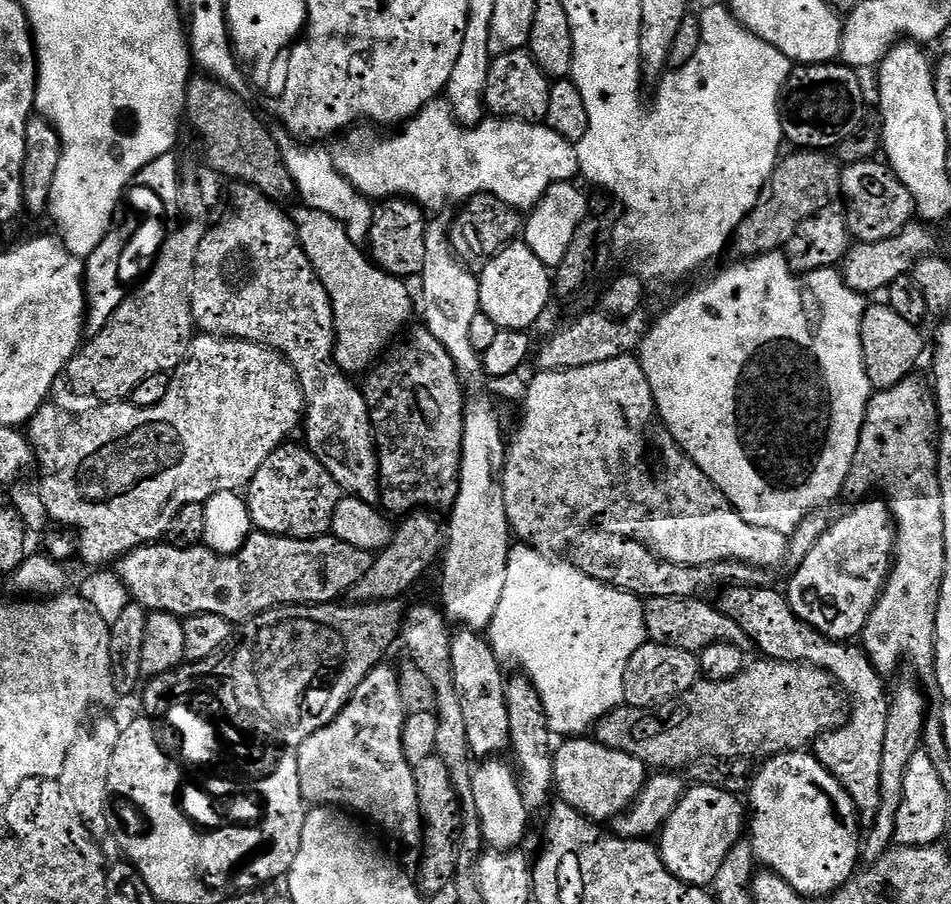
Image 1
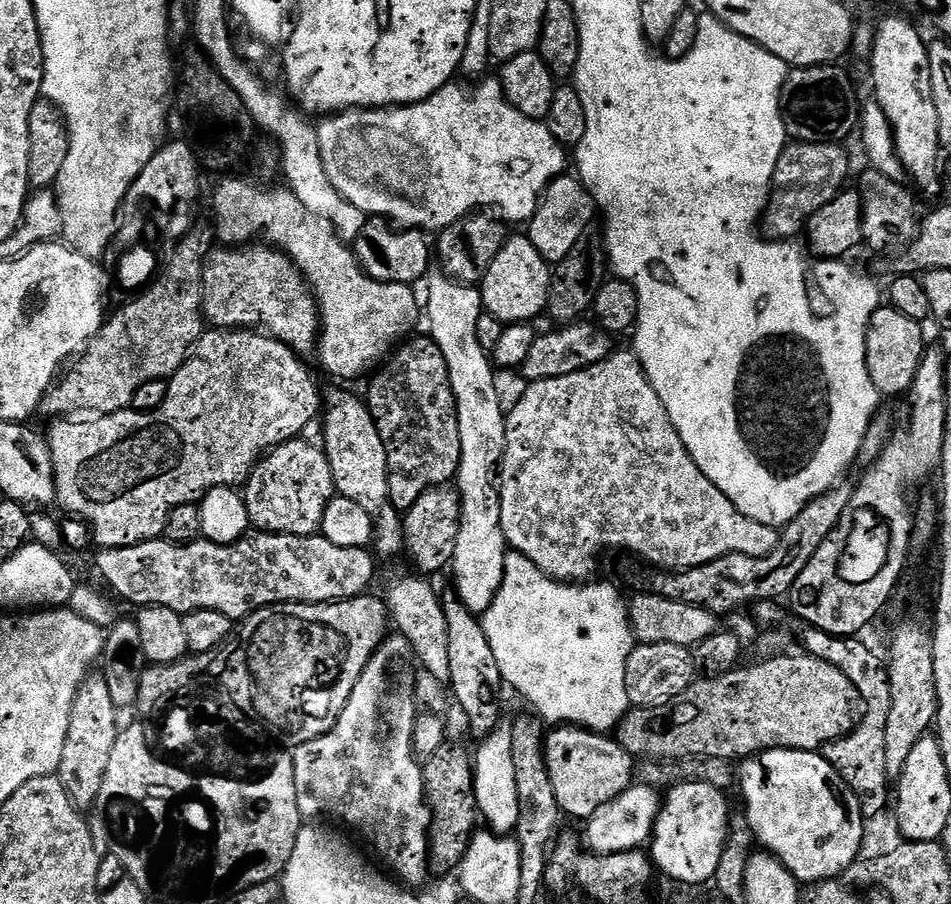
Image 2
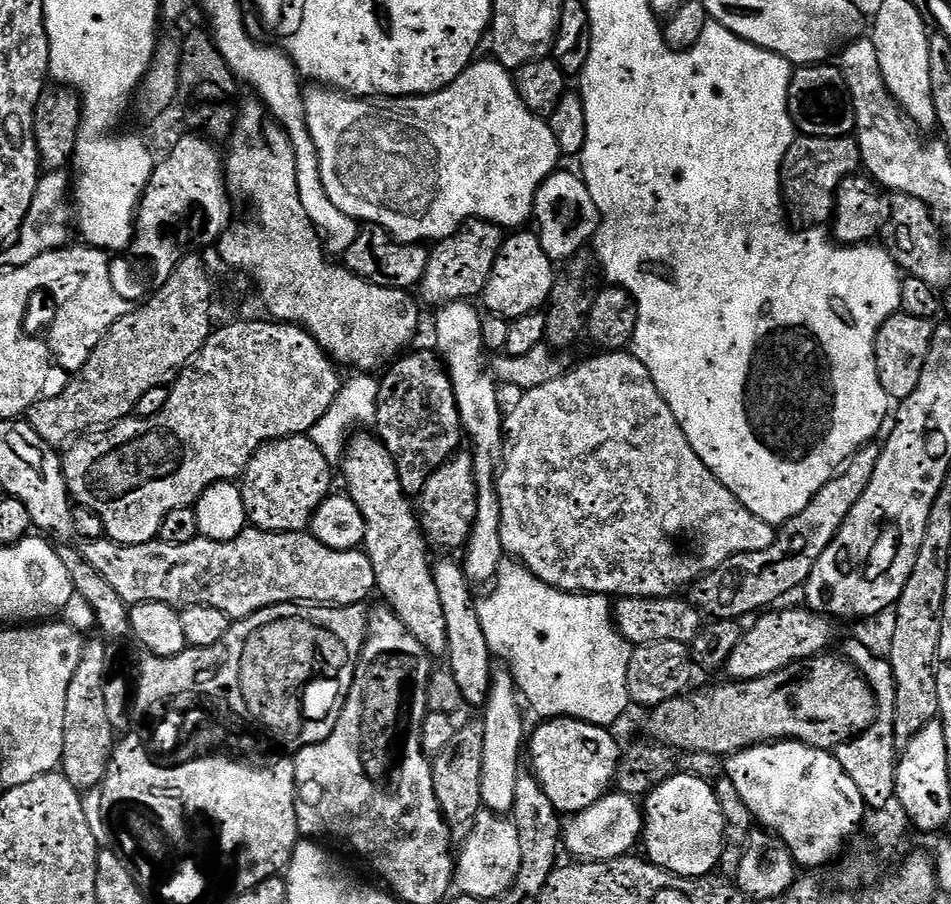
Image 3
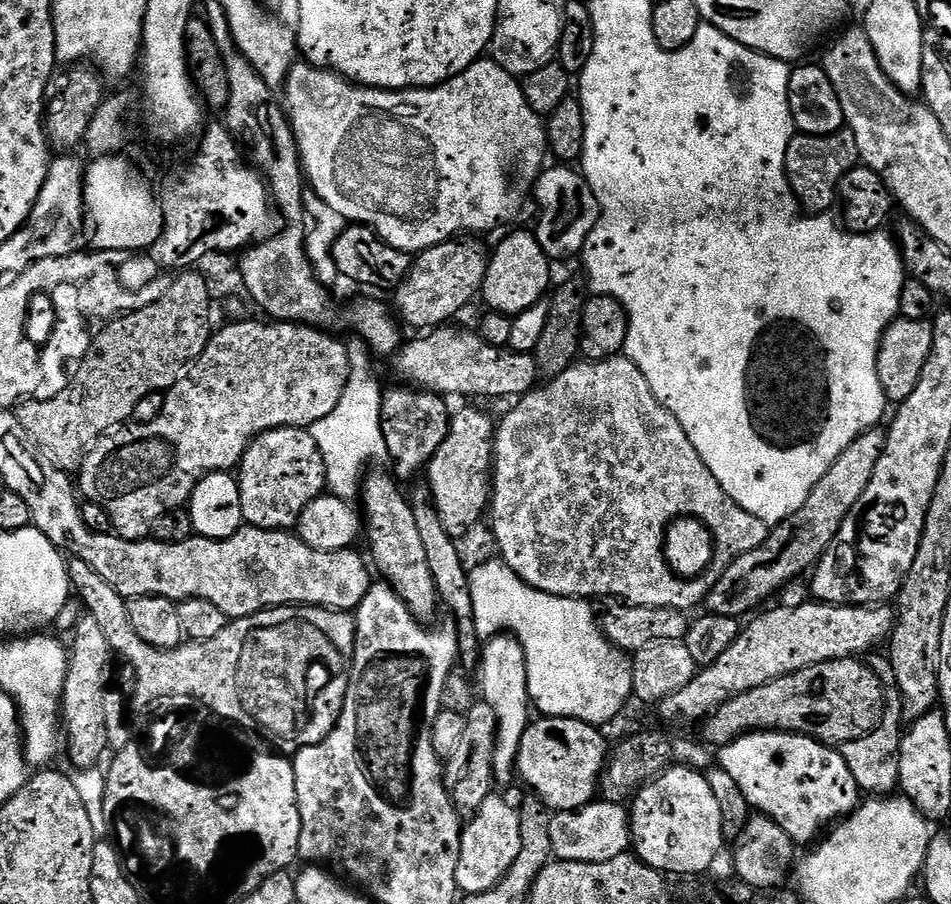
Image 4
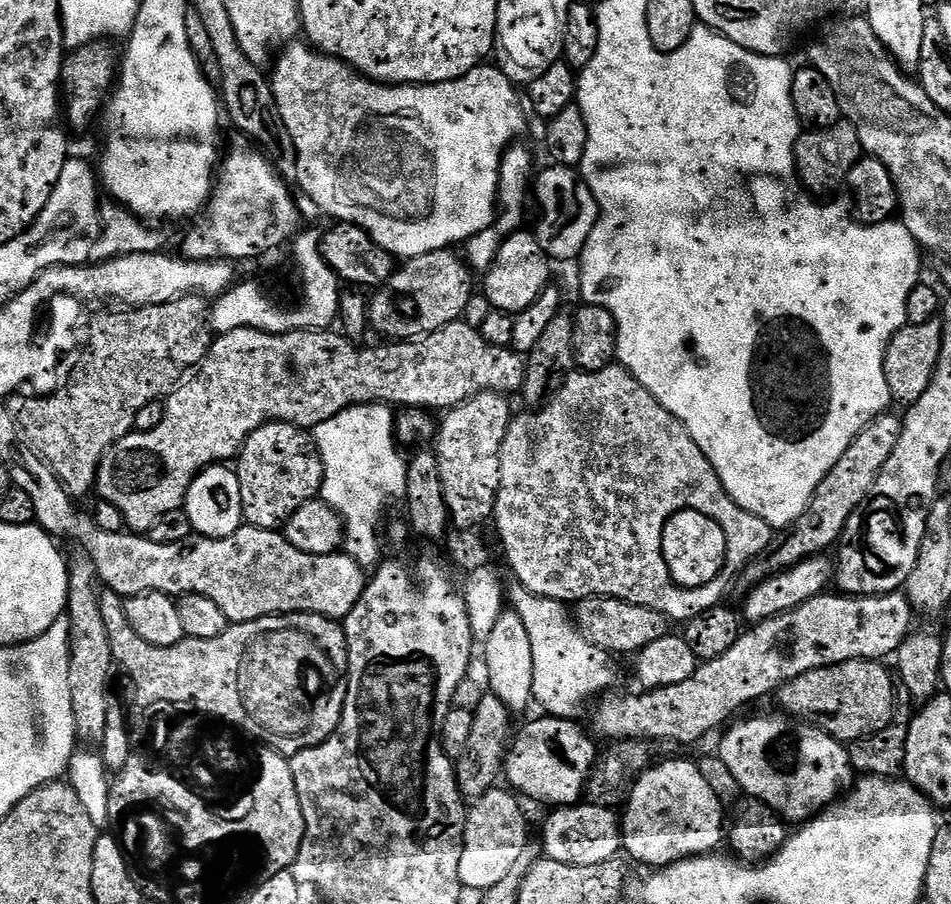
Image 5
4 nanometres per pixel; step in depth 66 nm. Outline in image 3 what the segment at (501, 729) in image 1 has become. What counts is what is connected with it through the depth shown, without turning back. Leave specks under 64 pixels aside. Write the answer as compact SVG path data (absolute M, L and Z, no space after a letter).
M456 558L436 560L432 566L434 586L438 586L438 595L442 598L442 611L446 614L446 636L448 650L447 667L454 674L454 682L464 695L465 705L487 705L492 694L492 674L494 671L494 654L486 642L486 634L482 634L482 618L478 607L478 596L475 596L474 585L464 572L463 563Z

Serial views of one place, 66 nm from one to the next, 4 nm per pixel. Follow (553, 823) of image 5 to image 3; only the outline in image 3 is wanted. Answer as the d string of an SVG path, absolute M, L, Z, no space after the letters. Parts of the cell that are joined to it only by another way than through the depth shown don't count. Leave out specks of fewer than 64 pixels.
M613 790L594 802L594 806L567 817L562 828L562 844L572 855L569 857L580 862L595 862L629 855L635 849L632 847L641 843L643 835L644 810L641 801L635 796Z

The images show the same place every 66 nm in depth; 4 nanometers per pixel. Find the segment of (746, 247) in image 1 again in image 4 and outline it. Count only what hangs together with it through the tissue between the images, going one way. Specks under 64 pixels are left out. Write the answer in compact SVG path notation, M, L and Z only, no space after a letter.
M841 130L829 136L793 135L790 146L786 150L786 174L792 187L792 193L809 213L824 214L829 211L832 203L837 203L840 183L842 178L854 167L861 163L858 142L854 134L847 130Z

